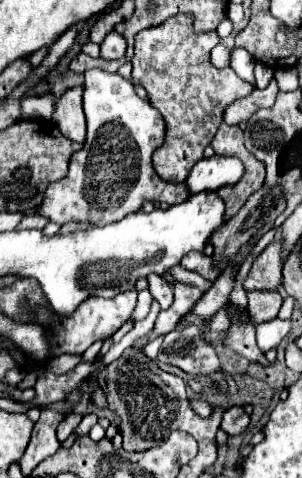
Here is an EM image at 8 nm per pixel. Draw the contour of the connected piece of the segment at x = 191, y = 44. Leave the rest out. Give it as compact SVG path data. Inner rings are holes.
M174 16L160 26L136 34L134 44L134 70L132 82L144 86L150 104L162 114L166 122L166 138L152 154L154 170L164 182L180 184L186 180L192 166L202 160L204 148L212 142L222 112L236 98L248 96L254 86L234 74L232 68L216 68L210 62L210 50L220 42L218 34L196 34L190 26L190 16Z

